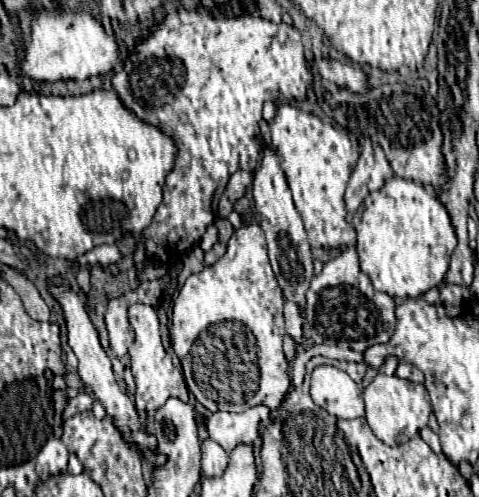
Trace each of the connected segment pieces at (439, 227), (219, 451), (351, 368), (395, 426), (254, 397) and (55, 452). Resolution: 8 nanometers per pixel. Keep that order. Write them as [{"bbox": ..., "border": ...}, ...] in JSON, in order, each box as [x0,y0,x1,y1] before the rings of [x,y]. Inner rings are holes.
[{"bbox":[352,176,456,298],"border":[[[394,176],[365,198],[352,224],[358,236],[360,270],[370,276],[376,290],[392,298],[420,298],[432,286],[442,284],[450,254],[456,248],[456,232],[434,192]]]},{"bbox":[202,438,228,478],"border":[[[206,438],[202,442],[202,474],[206,478],[222,476],[226,466],[228,466],[228,454],[226,454],[226,450],[220,444],[216,444],[214,440]]]},{"bbox":[342,362,367,389],"border":[[[344,362],[342,368],[363,389],[362,381],[367,370],[367,365],[362,364],[362,362]]]},{"bbox":[364,372,432,446],"border":[[[382,372],[368,384],[368,388],[364,388],[364,402],[366,402],[368,426],[372,428],[376,438],[380,438],[388,446],[398,446],[404,440],[416,436],[420,428],[426,426],[428,416],[432,412],[430,396],[424,384],[414,384],[398,376],[386,376]]]},{"bbox":[170,218,290,412],"border":[[[244,218],[244,226],[234,230],[230,236],[226,254],[216,264],[206,266],[198,274],[192,274],[184,282],[173,304],[170,324],[172,348],[184,368],[188,390],[204,408],[210,412],[244,412],[256,404],[266,404],[272,410],[280,406],[290,386],[288,362],[282,352],[284,302],[282,288],[278,286],[268,262],[264,232],[254,220]]]},{"bbox":[38,438,68,480],"border":[[[50,438],[42,450],[38,452],[38,476],[40,480],[46,480],[48,476],[56,476],[60,472],[66,472],[68,464],[68,450],[62,444],[62,440]]]}]

